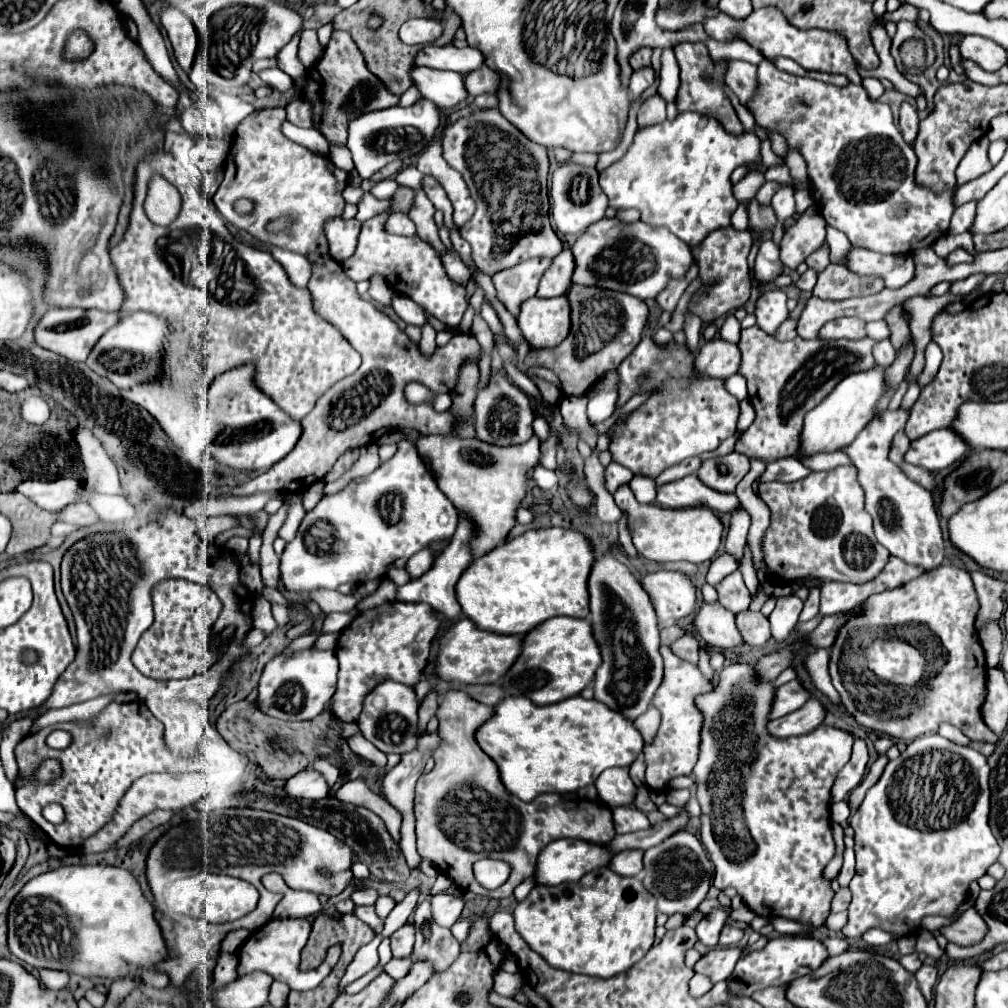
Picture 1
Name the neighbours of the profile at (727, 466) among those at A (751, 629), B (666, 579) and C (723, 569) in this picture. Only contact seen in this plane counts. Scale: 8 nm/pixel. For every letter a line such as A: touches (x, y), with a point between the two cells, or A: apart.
A: apart
B: apart
C: apart

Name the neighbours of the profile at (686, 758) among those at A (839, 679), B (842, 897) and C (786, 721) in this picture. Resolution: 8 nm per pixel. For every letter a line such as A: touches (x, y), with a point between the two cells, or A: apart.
A: apart
B: apart
C: apart

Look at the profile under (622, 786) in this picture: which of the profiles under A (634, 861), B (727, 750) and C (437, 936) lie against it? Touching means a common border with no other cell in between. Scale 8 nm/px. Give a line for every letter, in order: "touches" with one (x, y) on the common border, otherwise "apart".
A: apart
B: apart
C: apart

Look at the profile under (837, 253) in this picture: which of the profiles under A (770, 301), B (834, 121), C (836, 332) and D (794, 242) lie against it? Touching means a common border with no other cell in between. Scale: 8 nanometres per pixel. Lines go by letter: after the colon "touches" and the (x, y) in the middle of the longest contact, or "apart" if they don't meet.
A: apart
B: touches (843, 233)
C: apart
D: touches (826, 233)

